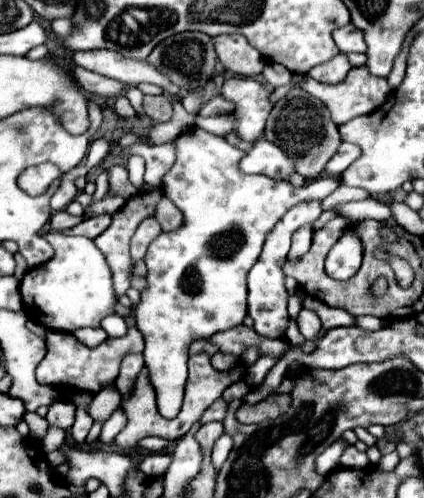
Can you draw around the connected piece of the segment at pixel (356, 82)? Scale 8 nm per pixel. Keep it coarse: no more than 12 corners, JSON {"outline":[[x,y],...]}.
{"outline":[[354,67],[338,85],[308,77],[336,125],[382,107],[392,89],[368,67]]}

